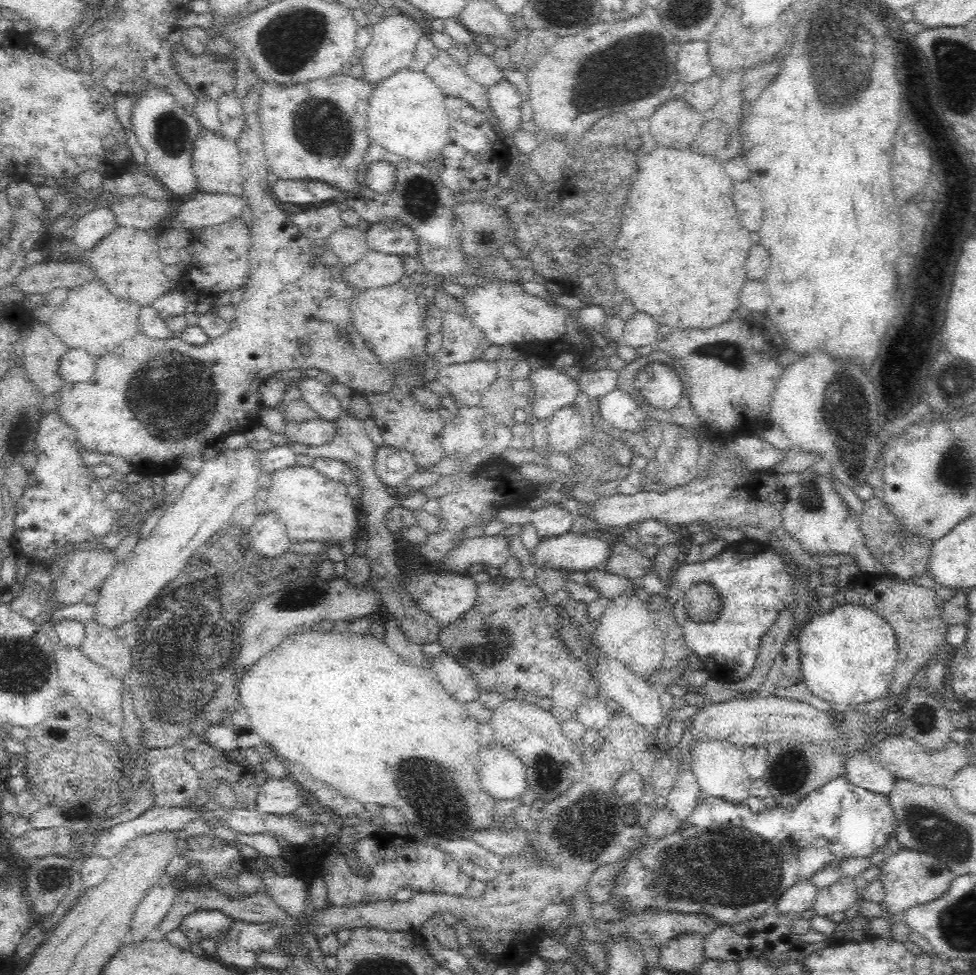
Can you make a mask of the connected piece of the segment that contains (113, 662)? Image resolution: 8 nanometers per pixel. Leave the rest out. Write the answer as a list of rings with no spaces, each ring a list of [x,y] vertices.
[[[90,620],[83,624],[85,635],[79,650],[97,665],[109,669],[121,681],[128,676],[133,659],[130,649],[116,635],[112,627],[104,627]]]

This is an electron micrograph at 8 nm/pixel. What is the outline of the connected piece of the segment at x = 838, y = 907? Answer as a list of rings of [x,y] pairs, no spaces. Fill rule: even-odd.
[[[852,878],[837,881],[832,886],[820,889],[813,908],[816,915],[829,917],[837,912],[850,913],[857,902],[856,886]]]

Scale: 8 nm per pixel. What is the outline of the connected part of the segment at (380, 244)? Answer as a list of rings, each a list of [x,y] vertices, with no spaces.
[[[378,222],[363,226],[367,233],[370,251],[382,254],[413,256],[419,258],[413,230],[403,222]]]

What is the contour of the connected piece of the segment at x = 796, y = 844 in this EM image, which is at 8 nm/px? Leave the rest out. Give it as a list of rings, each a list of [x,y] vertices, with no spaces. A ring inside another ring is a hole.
[[[838,776],[824,784],[822,788],[812,790],[808,796],[804,796],[796,806],[792,808],[774,807],[766,809],[759,813],[750,811],[746,803],[731,803],[724,799],[702,796],[700,802],[696,804],[694,812],[688,816],[684,822],[676,829],[676,833],[664,839],[650,839],[648,842],[643,839],[636,848],[631,848],[628,854],[629,860],[627,866],[621,871],[621,874],[615,879],[612,888],[612,899],[608,899],[615,907],[631,914],[640,914],[644,910],[655,910],[655,912],[692,912],[693,914],[706,914],[718,924],[732,926],[736,923],[748,922],[748,920],[758,920],[764,914],[774,909],[778,898],[786,892],[787,888],[794,886],[796,882],[812,879],[818,870],[824,868],[826,864],[840,864],[842,859],[851,861],[854,858],[868,858],[869,856],[881,851],[890,837],[894,836],[898,826],[897,818],[893,813],[889,803],[889,797],[864,790],[855,784],[852,784],[846,776]]]

